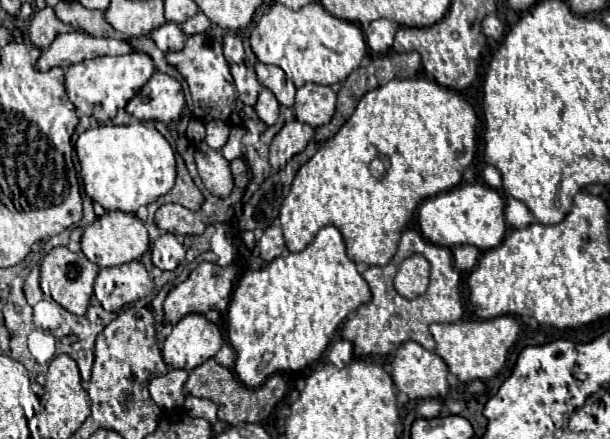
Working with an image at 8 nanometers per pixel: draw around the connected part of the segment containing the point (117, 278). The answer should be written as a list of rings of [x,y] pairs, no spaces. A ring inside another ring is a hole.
[[[140,261],[100,269],[94,295],[106,311],[120,311],[124,305],[134,303],[154,291],[154,281]]]

